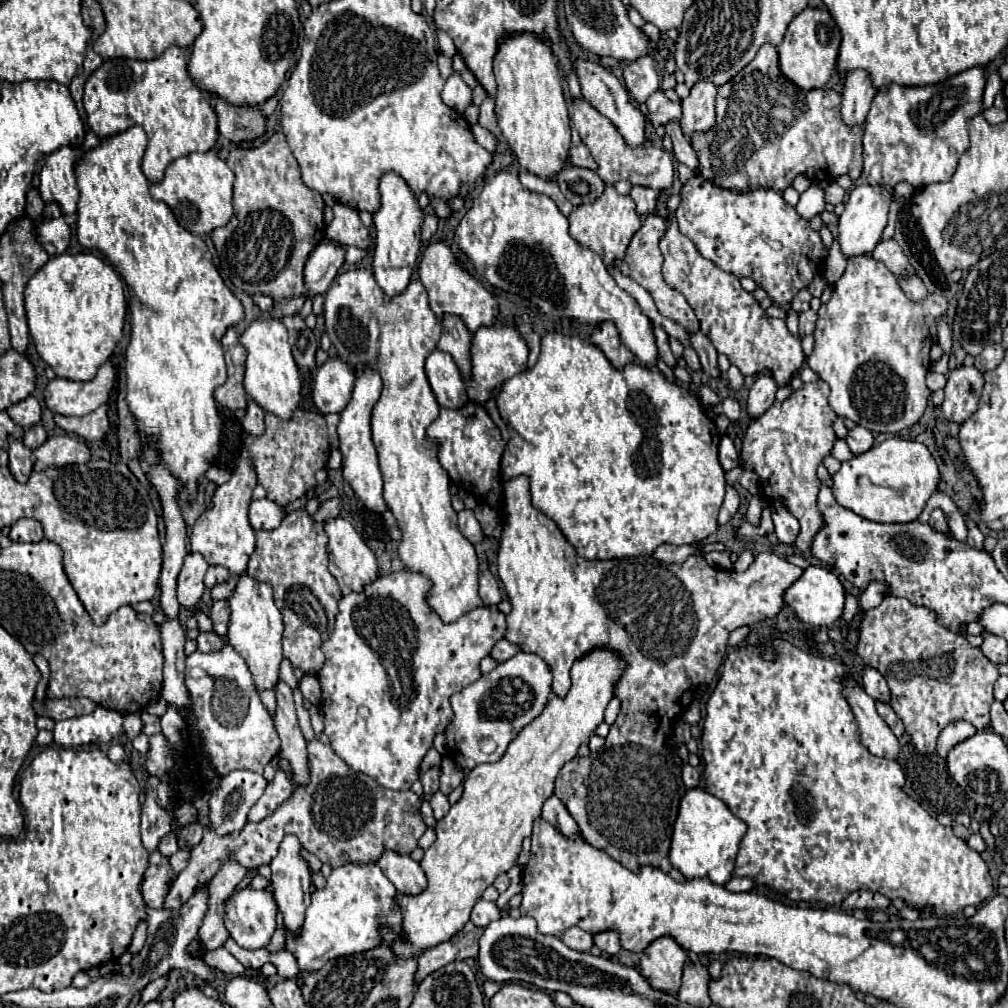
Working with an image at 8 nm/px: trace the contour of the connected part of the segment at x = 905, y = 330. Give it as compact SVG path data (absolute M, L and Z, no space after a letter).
M851 257L849 263L847 263L847 269L843 273L843 277L835 283L833 287L833 293L831 293L831 299L829 303L823 303L821 309L819 309L819 319L817 319L817 329L815 329L815 347L813 347L813 353L811 357L807 359L807 365L819 373L819 377L823 381L829 383L831 387L831 395L829 395L829 405L831 409L839 415L839 417L845 417L845 419L851 419L853 423L873 431L873 433L899 433L901 429L907 429L911 425L915 425L921 415L925 413L925 407L927 407L927 399L931 395L929 387L925 385L925 375L929 371L929 349L931 345L937 341L937 317L947 313L947 299L942 294L933 293L928 294L925 303L913 303L905 297L905 293L901 291L895 275L881 263L881 261L875 261L875 259L867 259L867 257Z

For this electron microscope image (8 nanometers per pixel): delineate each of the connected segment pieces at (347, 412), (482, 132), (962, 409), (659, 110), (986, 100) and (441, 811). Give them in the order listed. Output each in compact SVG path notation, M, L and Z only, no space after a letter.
M363 365L361 369L357 369L355 377L357 381L355 381L351 399L347 407L341 411L341 421L337 425L337 433L341 441L339 449L343 455L343 479L353 487L355 495L365 503L367 509L383 513L387 509L383 501L383 479L381 479L381 471L377 463L377 451L371 441L371 409L379 399L383 383L381 383L381 375L369 365Z
M473 125L473 135L479 141L479 145L483 145L489 153L495 153L495 149L497 149L497 137L491 131L487 131L481 125Z
M957 367L949 373L945 385L945 401L941 405L945 419L963 423L977 411L977 403L983 391L983 373L975 367Z
M655 91L647 99L647 109L653 125L667 125L669 121L679 121L679 103L671 103L663 91Z
M995 69L989 71L989 77L987 77L987 85L985 85L985 93L983 93L983 107L989 109L993 105L993 99L995 95L1003 89L1003 81L999 77L999 73Z
M437 791L431 797L431 808L433 810L434 818L438 821L442 819L449 811L451 805L449 804L447 795L443 795L441 791Z

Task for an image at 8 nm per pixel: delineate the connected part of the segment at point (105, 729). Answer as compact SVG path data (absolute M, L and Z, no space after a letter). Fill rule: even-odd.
M97 707L89 715L59 721L53 729L55 743L61 747L79 747L89 743L111 743L123 731L121 713Z

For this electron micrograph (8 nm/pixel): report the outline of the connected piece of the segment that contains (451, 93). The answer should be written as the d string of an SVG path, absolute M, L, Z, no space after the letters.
M459 55L453 57L453 73L449 75L443 91L441 91L441 99L445 105L449 105L451 109L455 109L457 113L463 113L469 105L471 105L471 87L461 79L461 71L465 69L465 63Z

